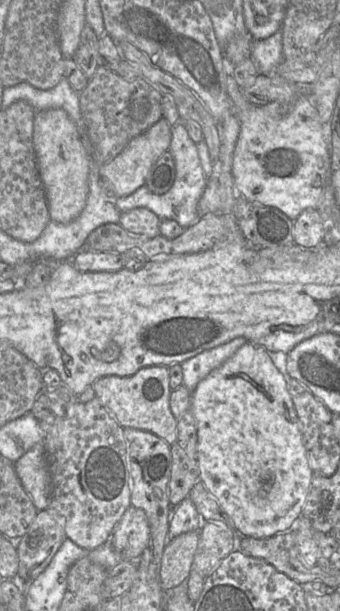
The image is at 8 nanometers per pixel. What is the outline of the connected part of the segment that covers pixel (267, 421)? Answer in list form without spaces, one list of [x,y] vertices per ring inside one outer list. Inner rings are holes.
[[[251,342],[242,345],[236,353],[220,367],[210,372],[202,379],[191,393],[190,410],[194,415],[197,426],[197,455],[199,480],[210,495],[216,499],[221,509],[229,517],[237,534],[241,537],[269,538],[276,534],[292,530],[295,521],[301,516],[301,511],[308,495],[313,472],[307,461],[306,450],[303,445],[300,421],[298,420],[291,396],[288,392],[283,375],[273,364],[266,349]]]

